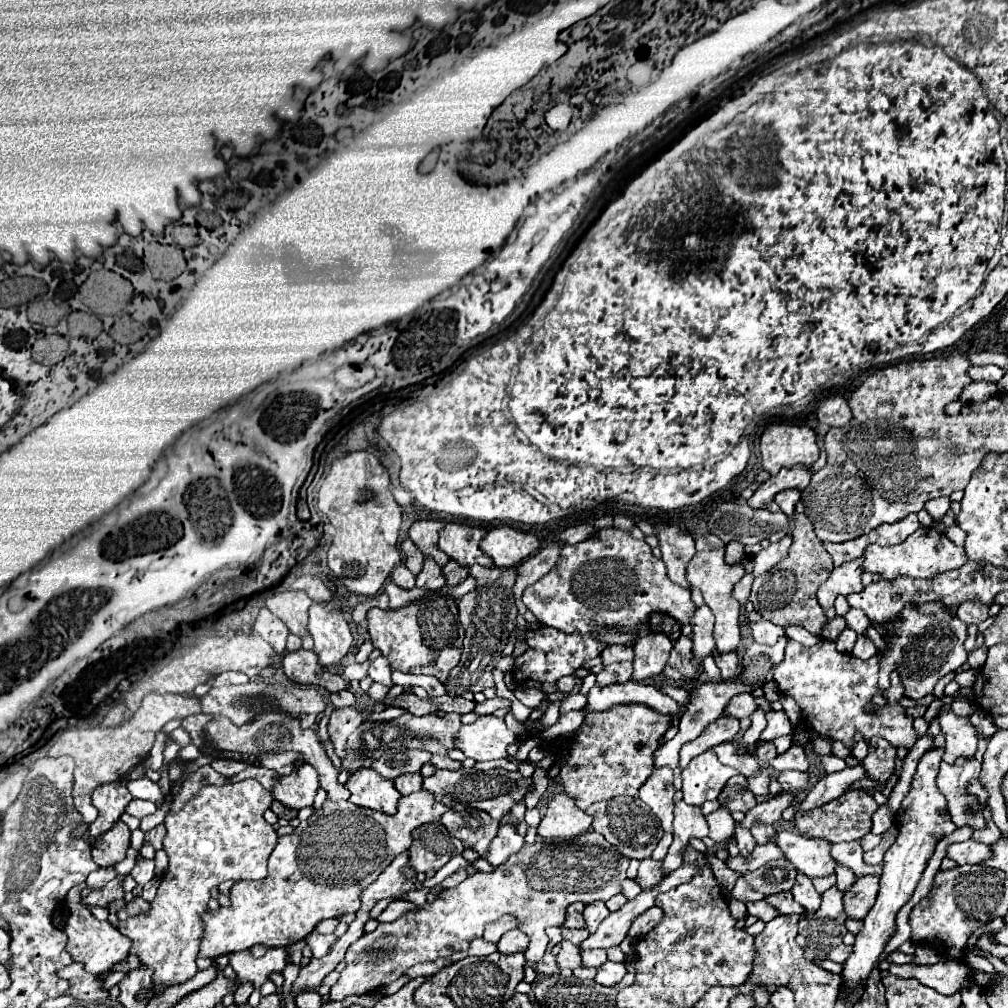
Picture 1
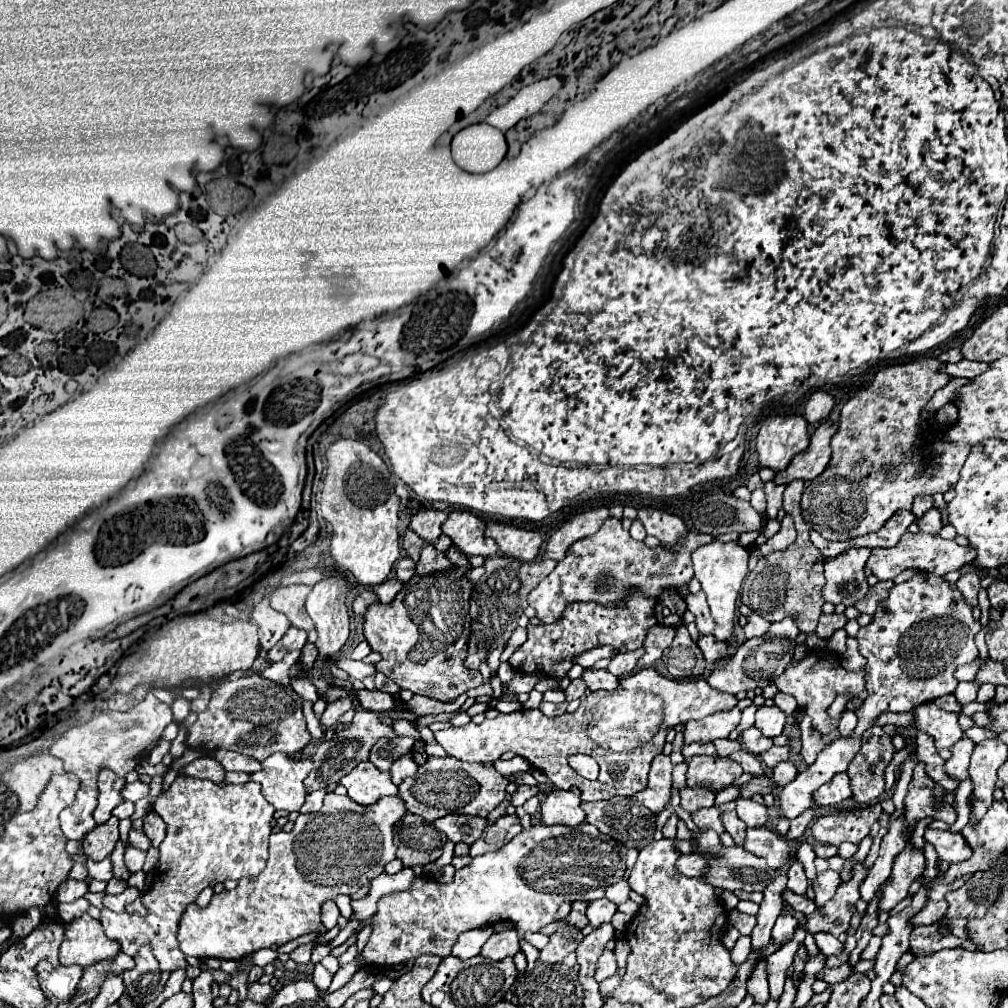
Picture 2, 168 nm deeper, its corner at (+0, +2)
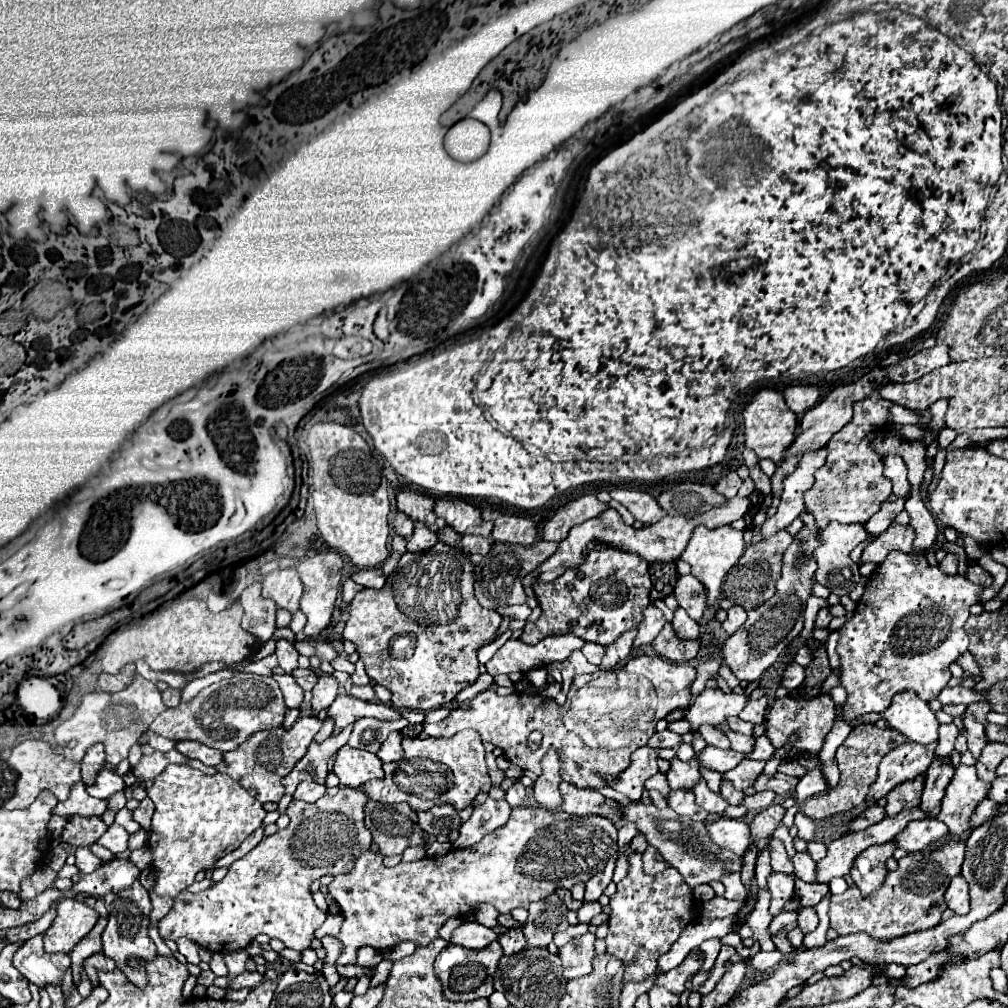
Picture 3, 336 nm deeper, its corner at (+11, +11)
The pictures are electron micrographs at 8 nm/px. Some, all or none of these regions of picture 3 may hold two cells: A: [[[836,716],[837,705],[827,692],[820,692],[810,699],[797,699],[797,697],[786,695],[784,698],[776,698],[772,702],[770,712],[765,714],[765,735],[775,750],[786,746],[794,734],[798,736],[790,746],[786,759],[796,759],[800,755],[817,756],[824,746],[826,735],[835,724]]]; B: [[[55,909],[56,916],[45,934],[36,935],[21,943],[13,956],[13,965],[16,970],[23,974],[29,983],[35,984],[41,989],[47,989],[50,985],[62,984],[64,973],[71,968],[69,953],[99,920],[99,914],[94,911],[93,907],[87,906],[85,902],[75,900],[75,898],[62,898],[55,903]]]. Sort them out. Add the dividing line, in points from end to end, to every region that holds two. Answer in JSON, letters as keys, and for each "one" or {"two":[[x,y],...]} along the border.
{"A":"one","B":{"two":[[42,936],[43,947],[48,952],[68,953]]}}

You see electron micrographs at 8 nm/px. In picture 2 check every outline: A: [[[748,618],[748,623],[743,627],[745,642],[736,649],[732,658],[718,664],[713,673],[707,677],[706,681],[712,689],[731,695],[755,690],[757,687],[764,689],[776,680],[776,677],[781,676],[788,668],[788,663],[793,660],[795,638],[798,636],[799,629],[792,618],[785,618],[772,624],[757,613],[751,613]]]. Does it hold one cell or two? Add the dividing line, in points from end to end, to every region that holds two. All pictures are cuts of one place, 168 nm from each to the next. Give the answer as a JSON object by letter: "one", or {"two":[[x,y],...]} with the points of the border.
{"A":{"two":[[772,624],[766,634],[746,639]]}}

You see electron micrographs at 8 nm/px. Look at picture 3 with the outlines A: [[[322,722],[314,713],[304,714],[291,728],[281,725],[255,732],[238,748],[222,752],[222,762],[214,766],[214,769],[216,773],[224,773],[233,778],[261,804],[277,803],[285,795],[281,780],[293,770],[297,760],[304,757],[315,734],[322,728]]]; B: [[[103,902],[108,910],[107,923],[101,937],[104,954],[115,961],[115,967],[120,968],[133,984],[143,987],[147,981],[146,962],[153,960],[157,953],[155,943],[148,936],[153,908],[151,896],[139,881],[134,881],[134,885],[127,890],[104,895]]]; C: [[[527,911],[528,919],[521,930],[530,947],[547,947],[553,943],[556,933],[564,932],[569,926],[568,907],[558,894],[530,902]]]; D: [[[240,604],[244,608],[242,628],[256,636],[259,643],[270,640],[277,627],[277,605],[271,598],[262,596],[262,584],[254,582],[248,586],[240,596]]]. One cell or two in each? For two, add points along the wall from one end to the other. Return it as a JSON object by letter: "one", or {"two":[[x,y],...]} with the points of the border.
{"A":"one","B":"one","C":"one","D":"one"}

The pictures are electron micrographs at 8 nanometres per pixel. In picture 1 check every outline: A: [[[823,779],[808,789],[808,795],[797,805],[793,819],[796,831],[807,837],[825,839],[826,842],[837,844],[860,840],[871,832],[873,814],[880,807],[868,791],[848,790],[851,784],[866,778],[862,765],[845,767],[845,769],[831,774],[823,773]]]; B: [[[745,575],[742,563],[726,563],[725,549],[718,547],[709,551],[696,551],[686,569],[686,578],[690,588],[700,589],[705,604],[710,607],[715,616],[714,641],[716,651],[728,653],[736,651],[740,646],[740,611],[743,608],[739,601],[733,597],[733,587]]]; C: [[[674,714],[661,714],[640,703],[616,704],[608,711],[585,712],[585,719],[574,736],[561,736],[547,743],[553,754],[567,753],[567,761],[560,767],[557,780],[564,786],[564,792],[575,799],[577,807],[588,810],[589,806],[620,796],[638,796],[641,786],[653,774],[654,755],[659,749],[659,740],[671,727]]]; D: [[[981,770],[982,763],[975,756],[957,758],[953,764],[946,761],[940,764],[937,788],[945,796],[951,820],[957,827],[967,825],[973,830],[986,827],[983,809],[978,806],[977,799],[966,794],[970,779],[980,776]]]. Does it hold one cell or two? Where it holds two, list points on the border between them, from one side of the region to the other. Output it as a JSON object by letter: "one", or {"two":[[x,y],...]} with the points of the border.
{"A":{"two":[[848,790],[815,808],[806,811],[797,809]]},"B":"one","C":"one","D":"one"}

